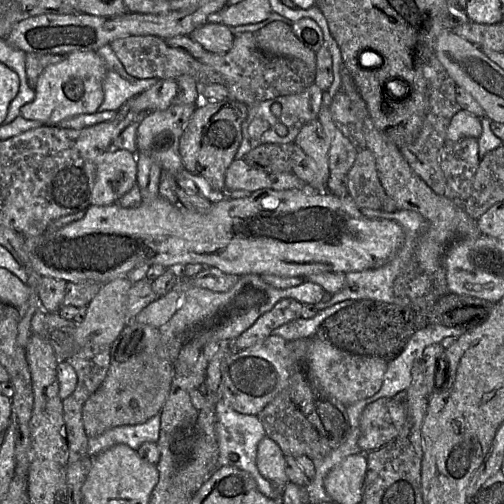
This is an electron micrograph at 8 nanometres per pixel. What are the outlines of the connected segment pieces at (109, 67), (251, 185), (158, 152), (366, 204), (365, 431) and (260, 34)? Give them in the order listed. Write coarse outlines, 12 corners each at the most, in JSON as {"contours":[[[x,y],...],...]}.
{"contours":[[[110,45],[96,53],[106,64],[98,112],[116,111],[159,78],[136,78]],[[244,159],[226,171],[225,190],[271,188],[269,174]],[[198,104],[143,115],[138,152],[176,177],[180,138]],[[359,149],[348,195],[360,209],[397,210],[373,153]],[[405,392],[367,405],[363,453],[394,440],[406,420]],[[273,21],[255,32],[264,53],[303,61],[315,75],[316,54]]]}

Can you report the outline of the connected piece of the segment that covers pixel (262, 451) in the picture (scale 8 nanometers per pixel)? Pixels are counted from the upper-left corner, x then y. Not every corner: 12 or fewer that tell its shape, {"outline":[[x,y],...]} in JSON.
{"outline":[[268,436],[258,443],[257,467],[276,485],[289,482],[285,456]]}

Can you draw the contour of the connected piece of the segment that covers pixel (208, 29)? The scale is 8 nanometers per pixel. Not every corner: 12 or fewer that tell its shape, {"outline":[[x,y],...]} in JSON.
{"outline":[[218,20],[189,36],[207,51],[227,52],[235,38]]}

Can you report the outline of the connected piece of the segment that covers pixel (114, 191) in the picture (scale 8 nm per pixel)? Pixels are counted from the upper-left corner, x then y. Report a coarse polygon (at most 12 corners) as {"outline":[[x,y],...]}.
{"outline":[[137,155],[97,159],[92,205],[110,205],[137,185]]}

